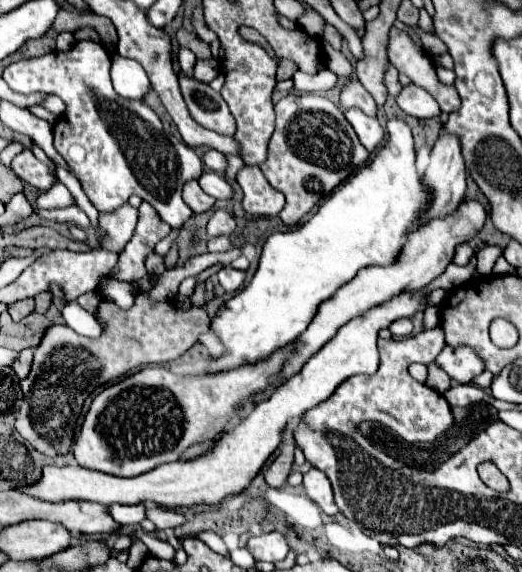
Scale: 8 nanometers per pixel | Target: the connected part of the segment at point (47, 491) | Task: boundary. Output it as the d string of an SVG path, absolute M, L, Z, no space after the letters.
M421 289L415 291L403 291L391 297L389 301L365 311L361 317L351 319L347 325L339 329L339 333L323 345L305 365L303 369L289 377L285 383L281 383L265 401L257 403L237 425L233 425L229 431L225 431L215 445L193 459L187 461L175 461L159 465L157 469L123 479L99 471L91 471L85 467L57 467L47 465L43 467L43 477L39 483L25 487L25 491L31 497L39 497L43 501L69 501L69 499L81 499L81 501L93 501L101 505L135 505L141 501L153 501L167 509L177 507L189 507L189 505L217 505L223 497L241 493L247 489L249 481L259 473L267 457L277 449L281 443L281 431L287 425L287 419L301 417L307 409L319 405L331 393L337 389L339 383L343 383L351 375L373 375L379 367L379 353L377 353L377 339L379 331L387 329L393 321L403 317L413 317L419 311L425 311L429 295Z

